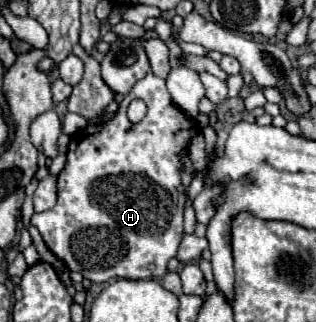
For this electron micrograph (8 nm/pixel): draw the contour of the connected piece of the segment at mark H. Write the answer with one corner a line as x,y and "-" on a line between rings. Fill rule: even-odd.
149,72
131,88
129,94
123,96
119,110
111,120
87,124
71,136
67,164
57,180
57,204
51,210
35,212
31,224
41,232
47,248
63,260
69,270
79,272
91,282
107,282
111,278
163,278
167,274
167,262
177,256
179,242
185,234
183,208
187,198
181,184
181,156
199,132
201,126
195,124
193,118
173,102
173,98
169,98
165,80
-
135,98
141,98
147,104
147,114
139,124
131,124
125,114
129,102

